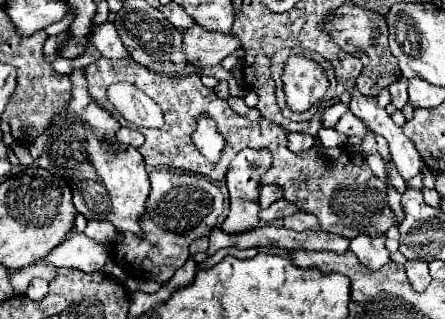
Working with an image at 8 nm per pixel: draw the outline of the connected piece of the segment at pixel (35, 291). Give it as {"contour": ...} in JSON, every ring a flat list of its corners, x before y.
{"contour":[[33,279,29,289,27,289,27,297,33,301,39,301,41,297,45,297,47,289,49,289,49,283,45,279]]}

